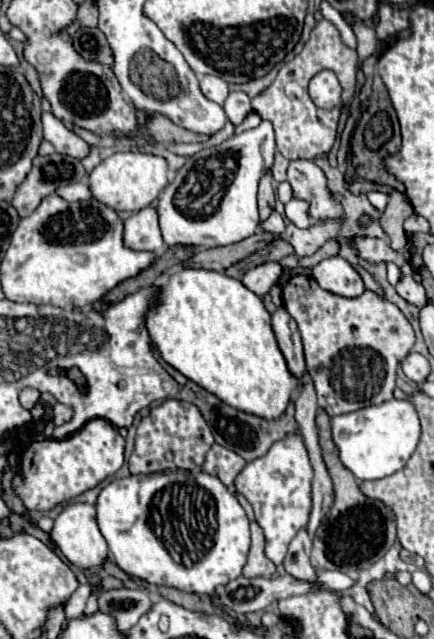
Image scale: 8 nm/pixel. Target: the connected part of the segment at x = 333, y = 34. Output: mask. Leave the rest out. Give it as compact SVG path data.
M327 19L319 21L317 27L311 33L311 39L307 41L305 49L287 65L279 69L277 79L273 85L263 93L253 99L253 109L273 125L275 129L275 139L277 139L277 149L283 153L287 159L313 159L317 155L325 155L331 151L335 137L337 137L337 123L343 111L343 105L337 105L335 109L319 109L311 97L309 97L309 81L323 69L329 69L337 75L343 93L341 93L341 103L353 103L355 93L357 93L357 51L349 49L343 45L339 31L335 29L333 23Z

